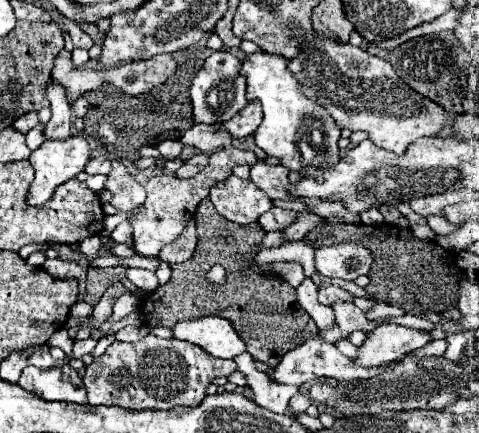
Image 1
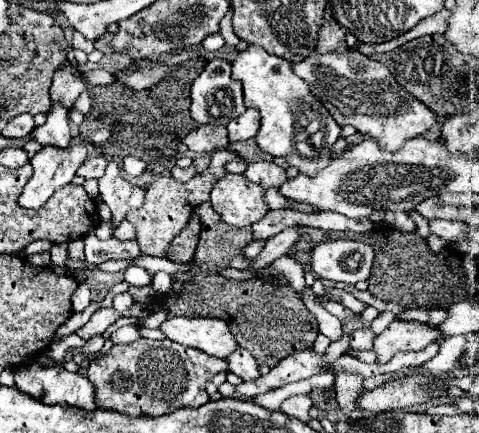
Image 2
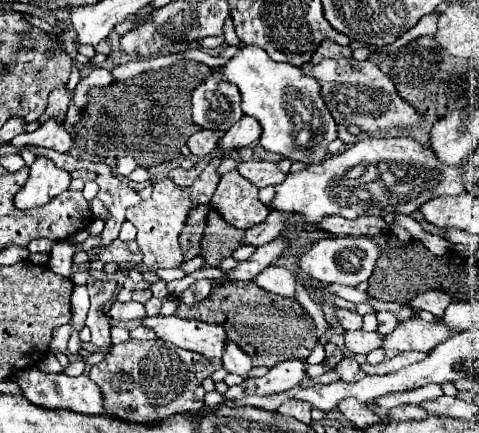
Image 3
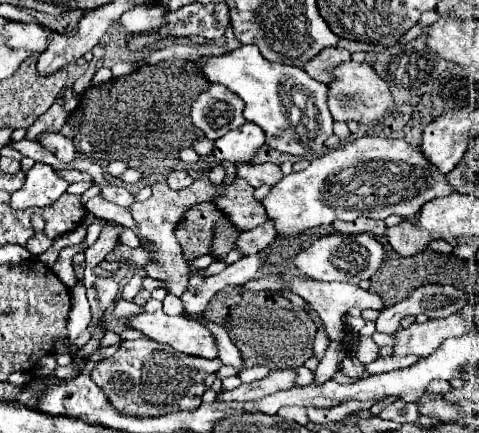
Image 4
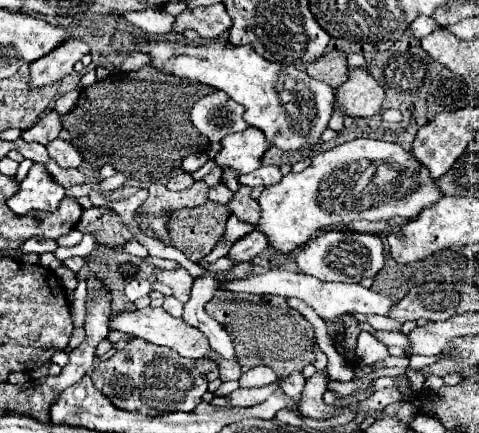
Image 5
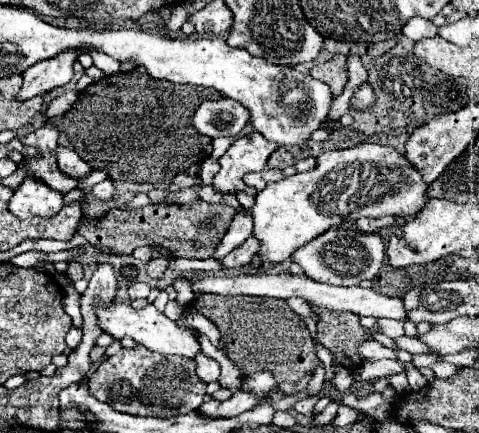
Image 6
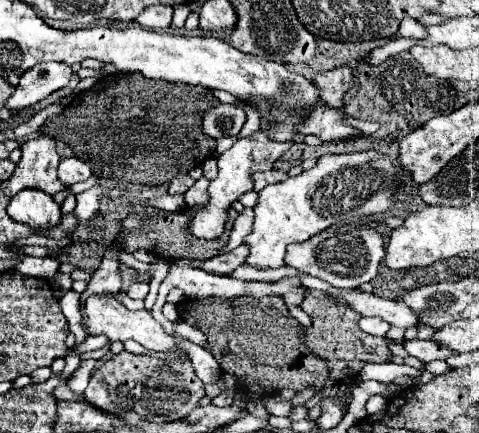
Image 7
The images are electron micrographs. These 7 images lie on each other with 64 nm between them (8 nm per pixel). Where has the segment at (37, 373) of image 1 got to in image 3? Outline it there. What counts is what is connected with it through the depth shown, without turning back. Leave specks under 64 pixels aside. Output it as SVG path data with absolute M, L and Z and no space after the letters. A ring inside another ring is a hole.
M30 366L30 368L22 368L14 376L16 376L16 382L18 382L22 394L32 404L38 404L42 408L66 408L66 410L74 410L74 412L80 412L80 414L108 414L102 406L100 388L88 378L88 374L72 378L72 376L66 376L64 372L46 374L40 368Z

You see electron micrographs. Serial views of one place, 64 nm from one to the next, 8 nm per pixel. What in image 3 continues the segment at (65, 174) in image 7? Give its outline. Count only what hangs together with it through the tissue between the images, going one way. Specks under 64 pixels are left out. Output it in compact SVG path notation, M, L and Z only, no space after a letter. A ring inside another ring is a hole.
M50 118L38 130L16 136L14 140L10 140L8 146L16 148L16 150L22 150L28 144L42 146L42 148L54 148L58 152L70 152L74 142L72 142L70 132L64 128L64 124L58 122L58 120L54 120L54 118Z

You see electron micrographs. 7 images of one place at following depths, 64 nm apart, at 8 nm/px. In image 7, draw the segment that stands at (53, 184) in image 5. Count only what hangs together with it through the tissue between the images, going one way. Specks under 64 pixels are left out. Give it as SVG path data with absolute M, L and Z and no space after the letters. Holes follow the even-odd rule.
M24 188L10 198L8 216L18 222L30 224L32 228L50 228L60 222L60 204L38 188Z

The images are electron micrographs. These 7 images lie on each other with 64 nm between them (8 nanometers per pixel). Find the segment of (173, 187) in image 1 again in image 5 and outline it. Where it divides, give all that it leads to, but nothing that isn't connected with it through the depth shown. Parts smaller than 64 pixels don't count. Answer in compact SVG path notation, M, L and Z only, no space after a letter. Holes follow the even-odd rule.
M204 180L194 182L190 188L186 188L182 192L170 192L162 184L152 184L148 200L136 210L136 218L140 222L140 228L152 230L154 236L162 244L172 246L170 236L168 236L168 228L166 228L168 220L172 218L172 212L182 210L182 208L190 208L190 206L198 206L198 204L206 204L208 192L210 192L210 186L206 186ZM176 268L176 270L156 270L154 278L166 286L172 288L172 294L180 300L186 302L188 300L188 292L192 288L192 276L184 270L184 268Z

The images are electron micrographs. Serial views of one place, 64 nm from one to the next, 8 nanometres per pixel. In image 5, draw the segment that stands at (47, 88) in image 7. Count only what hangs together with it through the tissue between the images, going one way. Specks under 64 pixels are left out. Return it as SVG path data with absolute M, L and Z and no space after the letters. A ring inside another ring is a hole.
M66 40L62 46L54 48L50 54L42 56L40 60L32 62L30 66L30 86L44 86L62 80L66 74L72 72L74 64L88 54L88 42L80 40Z

